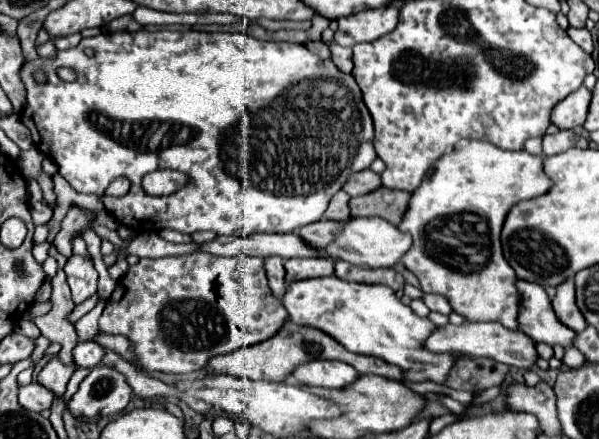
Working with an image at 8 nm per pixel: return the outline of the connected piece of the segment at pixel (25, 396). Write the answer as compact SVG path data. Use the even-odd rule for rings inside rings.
M31 381L29 385L25 387L19 387L19 403L29 409L29 411L45 411L45 409L51 409L51 403L53 403L55 395L53 391L47 391L43 389L37 381Z

